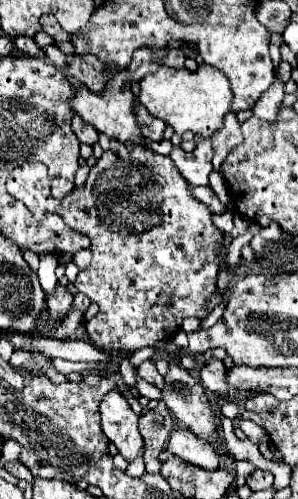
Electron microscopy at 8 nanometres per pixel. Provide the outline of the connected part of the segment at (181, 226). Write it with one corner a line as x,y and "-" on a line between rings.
111,139
111,147
101,155
101,159
91,167
85,183
81,187
75,187
63,201
61,201
65,213
63,213
63,219
69,227
85,233
89,239
91,239
91,265
83,271
79,271
77,279
73,281
73,285
77,287
79,293
87,295
91,301
95,301
99,305
99,313
89,319
85,323
87,327
87,335
89,339
93,341
95,347
103,349
103,351
109,351
113,355
119,357
119,373
125,381
125,385
131,389
131,395
135,399
139,399
139,391
137,391
137,381
135,381
135,369
133,365
129,363
129,355
141,347
151,347
155,345
155,341
161,341
161,339
171,339
179,329
181,329
181,321
187,319
187,317
197,317
197,319
205,319
207,313
203,311
203,305
207,303
207,299
217,291
217,275
219,275
219,269
221,269
221,255
219,255
219,249
221,249
221,239
223,239
223,233
213,225
211,221
211,211
207,205
203,205
201,201
197,201
195,197
191,197
191,191
189,191
189,183
183,179
183,175
179,175
175,163
165,157
165,155
157,155
153,151
147,151
143,147
133,147
127,151
127,147
123,143
119,143
117,139

